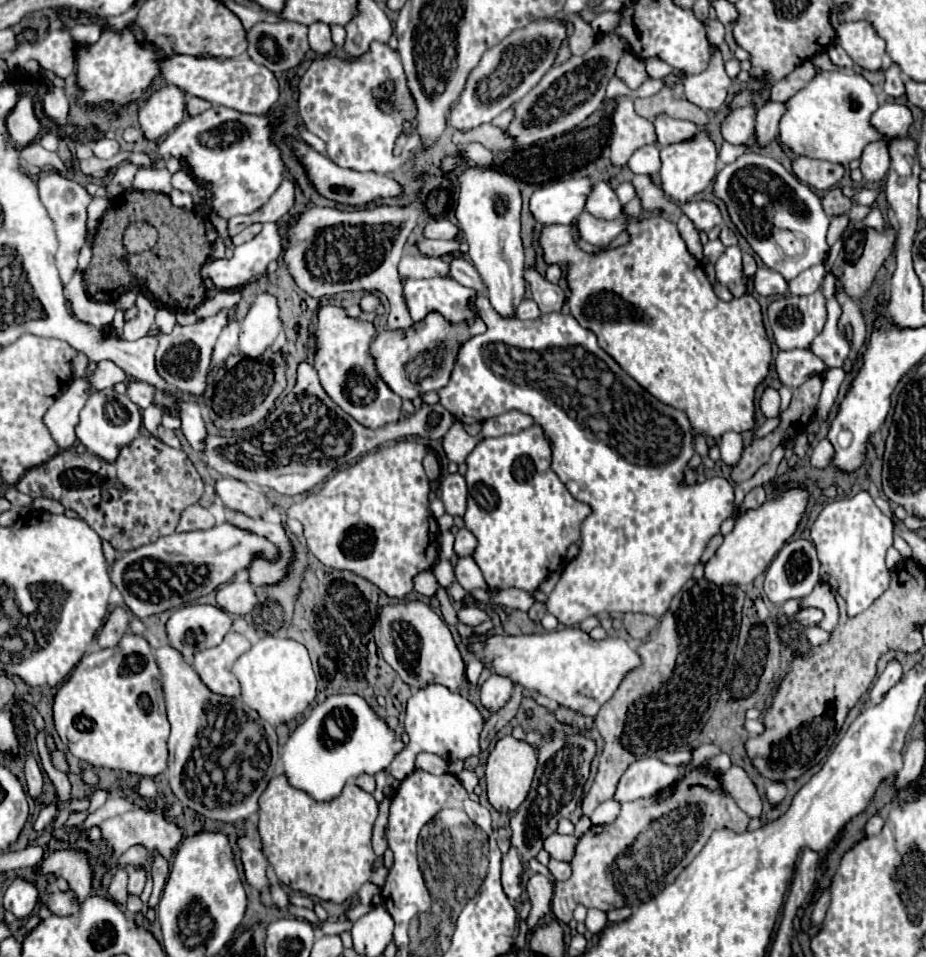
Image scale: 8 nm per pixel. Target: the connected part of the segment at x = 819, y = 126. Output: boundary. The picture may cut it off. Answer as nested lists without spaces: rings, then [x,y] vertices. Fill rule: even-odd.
[[[824,71],[788,99],[788,111],[780,119],[780,139],[798,155],[848,165],[860,159],[868,143],[882,141],[882,135],[870,125],[870,117],[876,109],[878,97],[862,75]]]

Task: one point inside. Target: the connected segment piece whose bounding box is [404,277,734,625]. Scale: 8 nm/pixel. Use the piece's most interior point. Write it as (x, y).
(617, 448)

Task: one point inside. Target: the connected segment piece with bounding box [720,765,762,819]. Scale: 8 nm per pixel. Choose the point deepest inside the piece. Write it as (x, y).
(735, 782)

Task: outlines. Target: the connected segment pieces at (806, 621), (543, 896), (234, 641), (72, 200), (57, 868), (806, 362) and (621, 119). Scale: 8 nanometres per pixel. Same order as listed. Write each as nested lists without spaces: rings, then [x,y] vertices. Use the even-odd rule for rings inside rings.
[[[806,609],[806,611],[798,611],[794,617],[798,623],[802,625],[816,625],[822,619],[822,611],[818,609]]]
[[[534,873],[526,883],[526,891],[528,891],[528,899],[532,903],[532,909],[530,909],[527,918],[528,929],[532,931],[538,923],[538,919],[544,917],[550,911],[554,885],[550,883],[548,877],[544,877],[540,873]]]
[[[230,631],[218,647],[200,651],[194,657],[192,667],[198,671],[206,687],[210,687],[210,691],[226,697],[240,697],[240,683],[230,669],[238,655],[246,653],[248,649],[250,641],[244,635]]]
[[[46,173],[40,175],[38,181],[38,191],[40,191],[40,201],[44,203],[50,219],[54,221],[56,227],[56,237],[58,237],[58,253],[56,253],[56,263],[58,263],[58,271],[60,271],[60,279],[66,285],[74,271],[76,271],[76,259],[78,259],[78,251],[86,239],[86,207],[92,199],[92,195],[76,181],[62,177],[60,173]]]
[[[58,849],[44,859],[42,873],[64,877],[80,901],[84,901],[92,891],[94,871],[90,867],[90,855],[86,851]]]
[[[790,349],[780,351],[776,359],[776,371],[780,375],[780,381],[786,387],[800,387],[808,377],[826,373],[826,365],[808,349]]]
[[[622,99],[614,113],[616,139],[610,145],[610,159],[614,165],[626,165],[626,159],[640,147],[656,143],[654,125],[636,115],[632,99]]]

